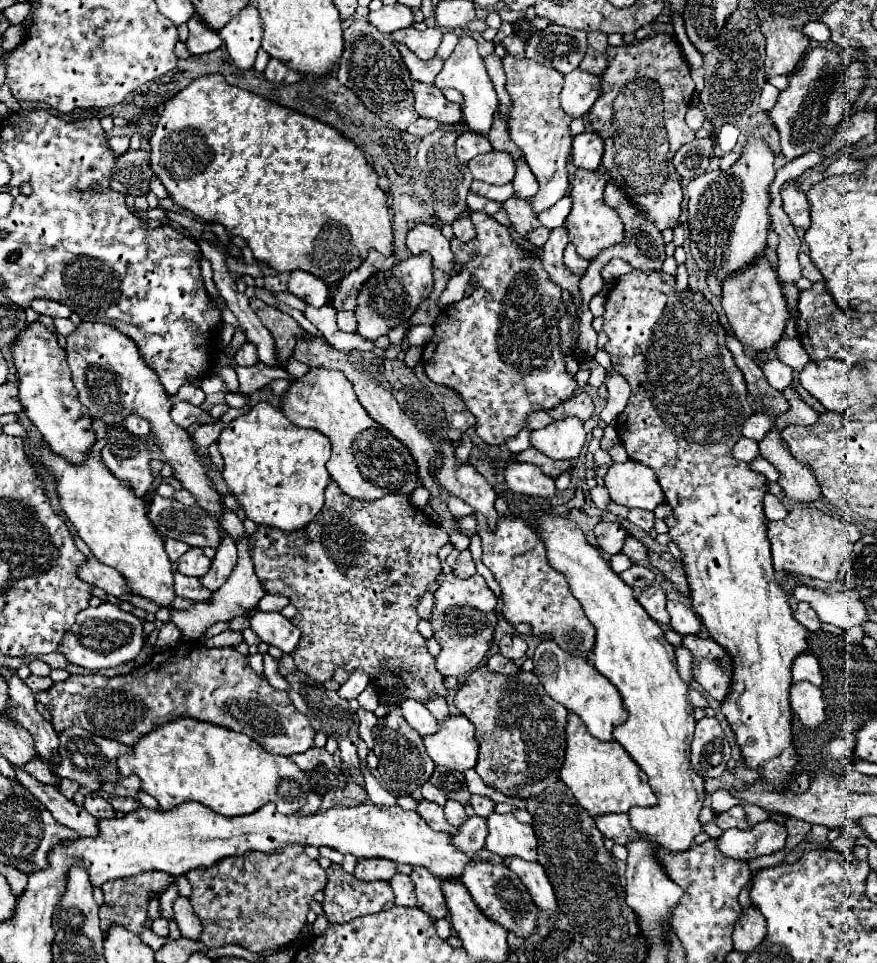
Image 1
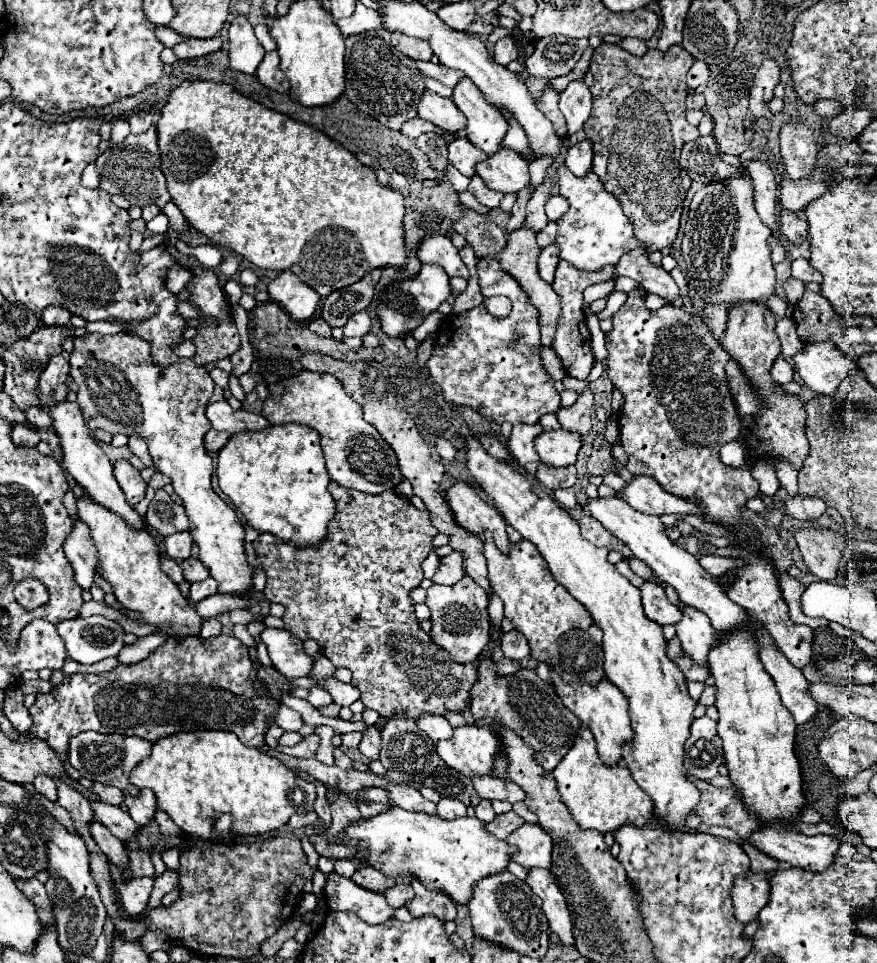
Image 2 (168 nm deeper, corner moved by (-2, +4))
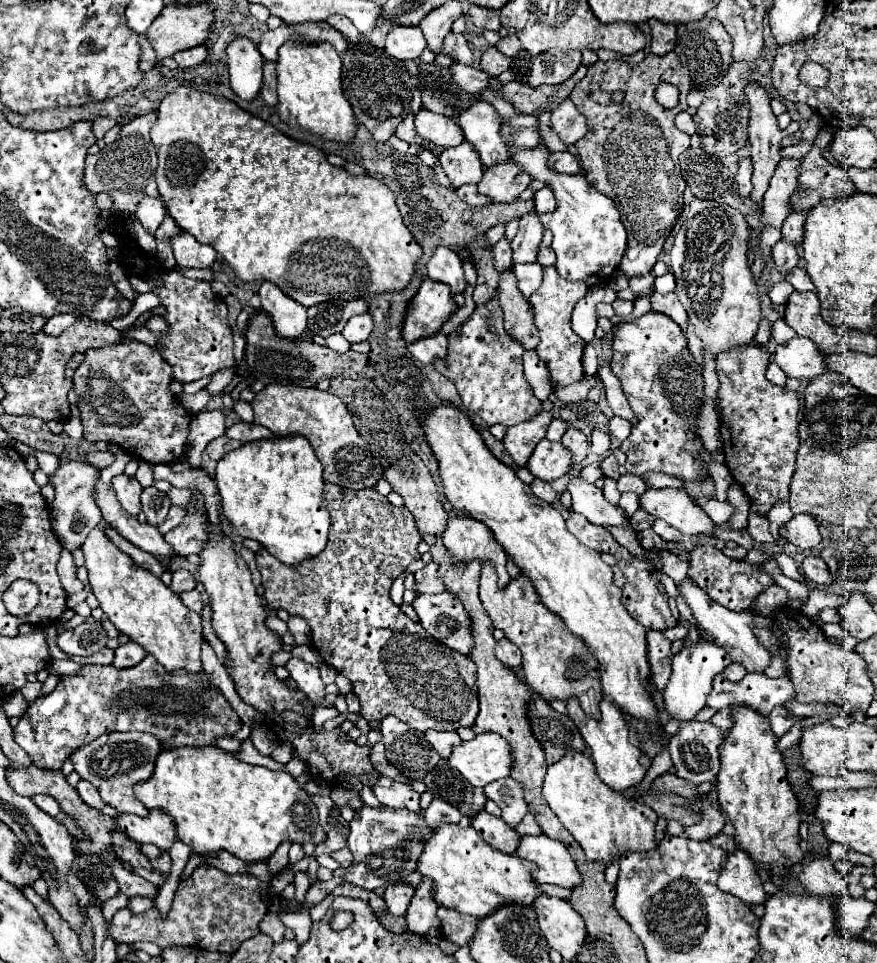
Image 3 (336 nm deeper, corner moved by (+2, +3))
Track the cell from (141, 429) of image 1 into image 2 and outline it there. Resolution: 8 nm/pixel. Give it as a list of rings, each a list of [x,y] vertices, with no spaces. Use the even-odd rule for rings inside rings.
[[[134,436],[134,438],[130,438],[128,448],[142,460],[144,466],[154,468],[154,462],[152,462],[152,458],[150,458],[150,454],[148,454],[148,448],[146,448],[146,442],[144,442],[144,440],[138,440],[138,436]]]

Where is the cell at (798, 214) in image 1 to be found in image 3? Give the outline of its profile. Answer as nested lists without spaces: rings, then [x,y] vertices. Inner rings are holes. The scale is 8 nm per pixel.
[[[784,237],[774,245],[772,249],[772,259],[774,259],[774,265],[778,271],[782,271],[784,275],[794,269],[798,265],[798,251],[796,251],[796,245],[790,245],[790,241],[786,241]]]

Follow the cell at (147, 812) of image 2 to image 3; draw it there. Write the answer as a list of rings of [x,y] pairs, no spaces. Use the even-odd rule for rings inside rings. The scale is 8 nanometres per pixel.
[[[150,809],[146,817],[124,813],[118,817],[120,829],[138,843],[154,843],[162,851],[168,851],[176,837],[176,827],[172,817],[162,809]]]

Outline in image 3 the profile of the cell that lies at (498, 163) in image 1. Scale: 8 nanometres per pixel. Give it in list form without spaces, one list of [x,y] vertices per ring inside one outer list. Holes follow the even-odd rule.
[[[504,161],[490,169],[484,169],[484,177],[478,183],[478,193],[488,195],[494,203],[512,203],[528,187],[532,177],[518,169],[516,163]]]

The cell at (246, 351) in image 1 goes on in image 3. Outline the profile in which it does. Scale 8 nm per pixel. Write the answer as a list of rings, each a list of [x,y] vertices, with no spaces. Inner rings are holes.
[[[230,367],[230,369],[220,369],[218,373],[214,373],[214,377],[212,377],[212,381],[208,383],[208,391],[212,393],[212,395],[216,395],[216,393],[222,393],[232,381],[234,381],[234,377],[236,377],[236,371],[234,371],[234,367]]]

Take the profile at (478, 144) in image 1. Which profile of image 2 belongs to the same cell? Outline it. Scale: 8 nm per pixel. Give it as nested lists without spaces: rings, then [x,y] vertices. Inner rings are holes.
[[[458,136],[448,146],[448,162],[468,178],[472,178],[476,174],[476,164],[486,158],[488,156],[484,152],[478,152],[470,144],[470,140],[466,140],[466,136]]]

